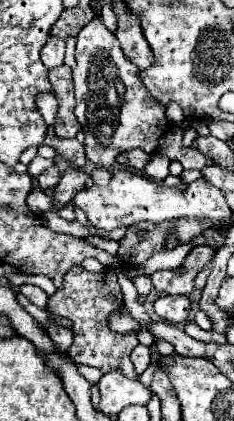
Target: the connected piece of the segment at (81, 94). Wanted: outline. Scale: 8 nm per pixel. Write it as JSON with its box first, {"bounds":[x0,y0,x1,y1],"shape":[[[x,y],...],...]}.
{"bounds":[75,16,171,168],"shape":[[[95,16],[77,34],[75,60],[75,116],[85,134],[87,158],[99,168],[111,168],[121,152],[129,152],[133,148],[155,152],[157,140],[171,126],[165,118],[165,106],[157,104],[149,96],[137,76],[139,68],[125,58],[115,34],[103,26],[99,16]]]}

